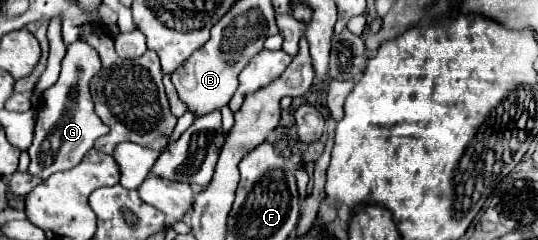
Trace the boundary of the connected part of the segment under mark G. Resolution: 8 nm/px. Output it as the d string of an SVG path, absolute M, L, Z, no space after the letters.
M75 41L67 47L67 55L61 63L61 75L55 85L51 85L41 95L41 107L37 109L37 125L33 145L29 147L29 173L41 179L51 177L57 171L67 171L81 163L85 153L93 147L95 139L109 133L109 127L93 111L93 101L89 93L91 77L101 69L101 61L95 49Z

